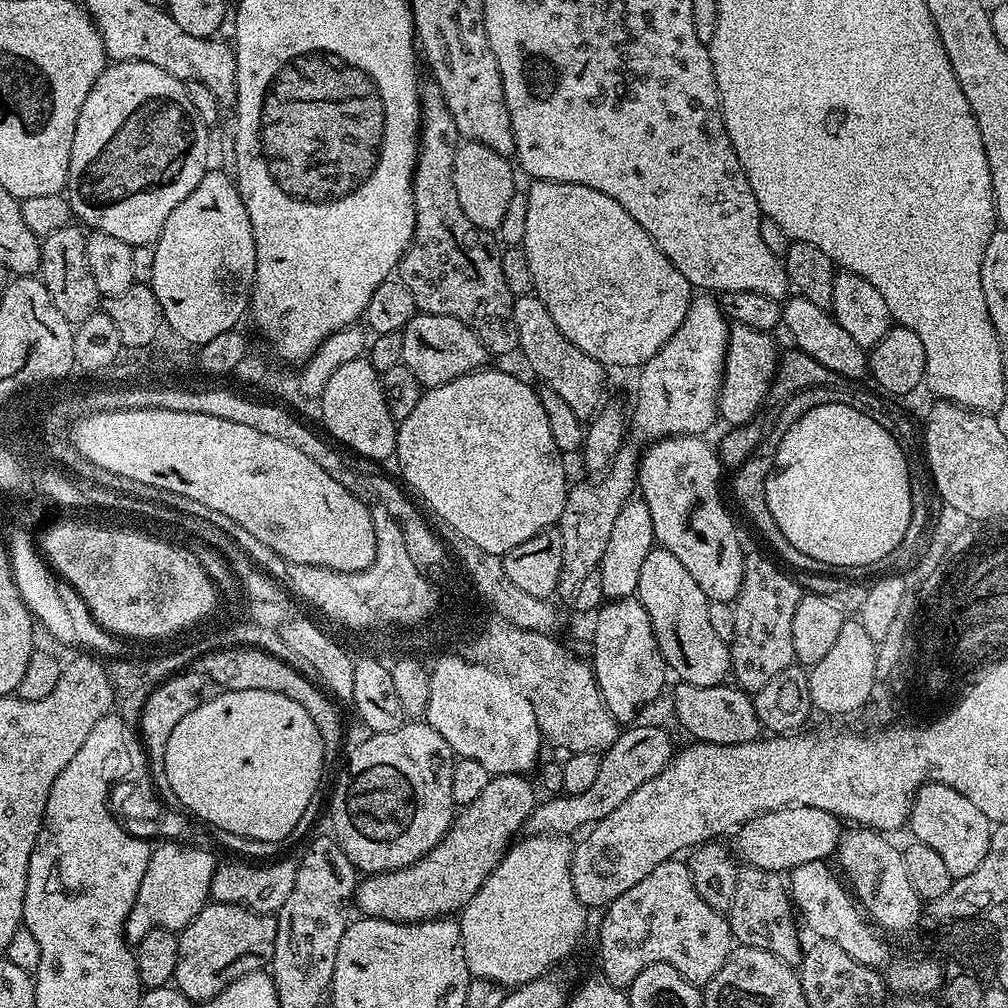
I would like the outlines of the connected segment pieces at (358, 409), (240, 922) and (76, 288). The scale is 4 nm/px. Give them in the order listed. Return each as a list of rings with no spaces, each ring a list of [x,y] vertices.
[[[359,358],[338,366],[338,370],[330,374],[324,392],[318,397],[320,416],[324,419],[323,431],[337,445],[345,444],[368,460],[384,460],[387,456],[389,459],[396,451],[398,424],[390,410],[386,410],[380,378],[381,373],[376,371],[371,359]]]
[[[209,902],[178,934],[174,986],[193,1002],[214,998],[230,983],[229,978],[261,971],[272,959],[275,937],[275,915],[251,912],[237,904]]]
[[[69,226],[62,230],[54,230],[54,234],[43,237],[40,246],[40,271],[39,279],[43,280],[54,306],[58,306],[58,311],[62,313],[62,318],[66,318],[74,326],[86,322],[90,314],[101,311],[102,297],[98,290],[98,282],[94,282],[94,274],[90,274],[90,262],[86,262],[86,250],[84,242],[85,233],[80,233],[81,229],[76,226]]]

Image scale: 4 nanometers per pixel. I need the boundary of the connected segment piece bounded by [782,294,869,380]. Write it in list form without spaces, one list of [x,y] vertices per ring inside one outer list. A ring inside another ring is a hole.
[[[793,295],[783,305],[782,324],[785,329],[788,327],[788,332],[796,343],[793,345],[799,351],[814,358],[814,362],[826,366],[826,370],[838,378],[844,379],[845,376],[848,380],[860,380],[869,375],[868,352],[865,348],[858,346],[858,342],[854,342],[854,338],[850,338],[850,334],[846,334],[846,330],[842,330],[842,326],[838,326],[838,322],[825,309],[814,306],[814,302],[805,296]]]

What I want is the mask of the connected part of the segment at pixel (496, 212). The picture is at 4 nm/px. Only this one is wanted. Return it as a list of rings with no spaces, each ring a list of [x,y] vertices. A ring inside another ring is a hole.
[[[473,140],[461,143],[456,149],[454,158],[454,190],[458,190],[458,202],[462,206],[462,214],[474,222],[474,226],[486,232],[495,233],[499,229],[502,217],[510,207],[510,198],[518,194],[516,176],[508,165],[508,156],[490,150],[490,146],[479,144]]]

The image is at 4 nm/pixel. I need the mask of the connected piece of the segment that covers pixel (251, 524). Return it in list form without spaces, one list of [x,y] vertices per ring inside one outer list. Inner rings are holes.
[[[114,410],[87,415],[75,421],[70,428],[72,447],[77,448],[80,454],[94,466],[102,466],[102,470],[110,470],[110,474],[122,474],[122,478],[134,478],[134,482],[146,482],[146,486],[158,486],[162,490],[174,490],[174,494],[186,494],[186,498],[194,498],[202,502],[202,506],[210,506],[210,510],[218,510],[218,514],[226,514],[226,518],[234,518],[238,526],[243,526],[249,534],[254,534],[258,542],[266,542],[274,554],[283,556],[289,565],[305,564],[306,566],[326,567],[332,571],[356,572],[364,571],[374,562],[375,538],[374,522],[369,505],[356,496],[342,482],[338,482],[331,472],[322,470],[314,458],[302,454],[290,442],[282,442],[282,438],[270,438],[270,434],[262,434],[254,430],[254,426],[246,426],[238,422],[230,422],[226,418],[218,418],[210,414],[197,412],[183,412],[182,410]]]

